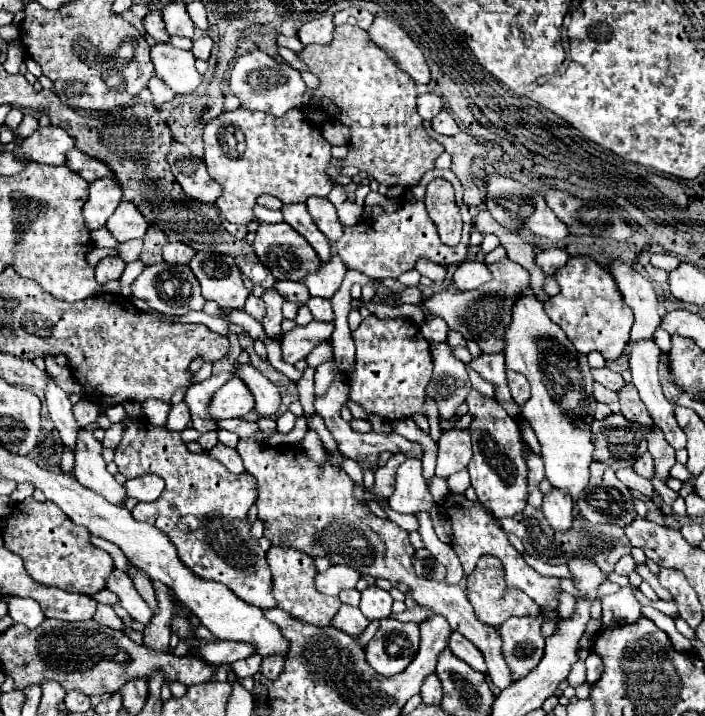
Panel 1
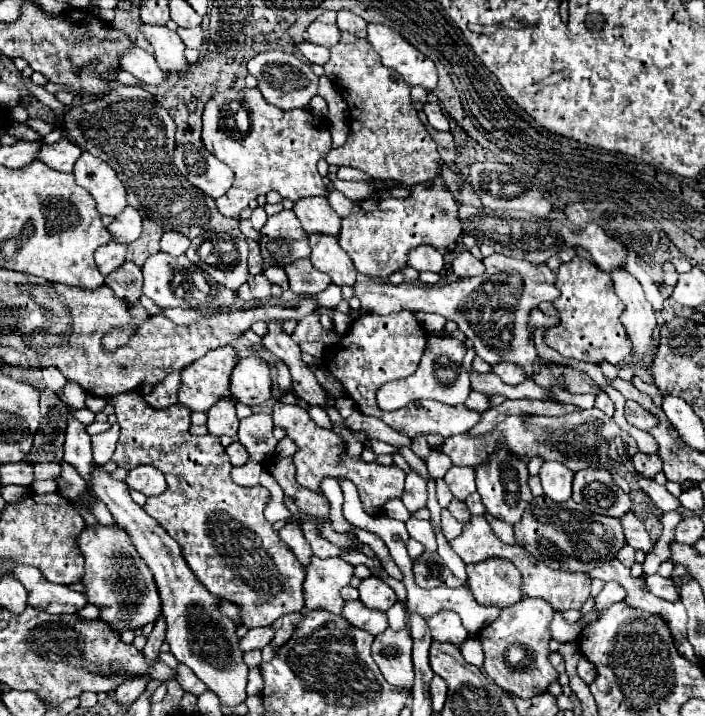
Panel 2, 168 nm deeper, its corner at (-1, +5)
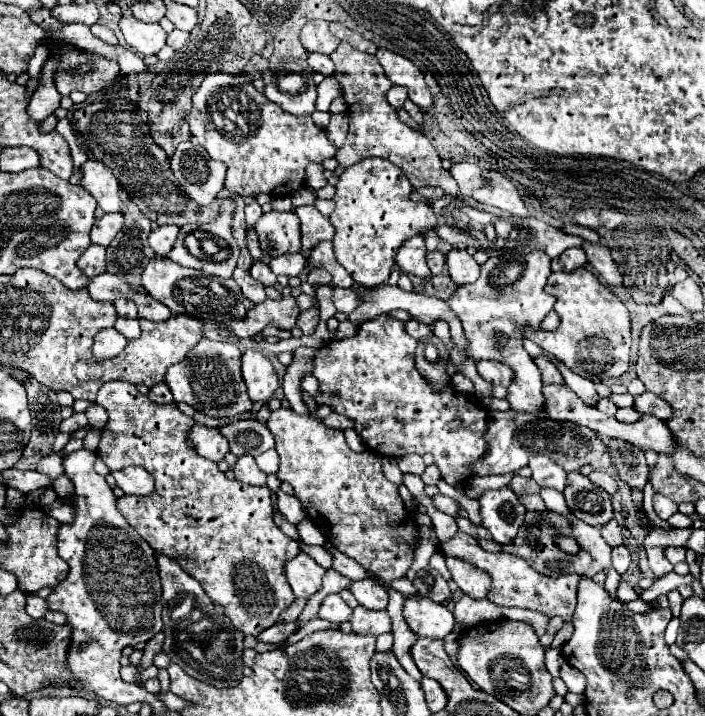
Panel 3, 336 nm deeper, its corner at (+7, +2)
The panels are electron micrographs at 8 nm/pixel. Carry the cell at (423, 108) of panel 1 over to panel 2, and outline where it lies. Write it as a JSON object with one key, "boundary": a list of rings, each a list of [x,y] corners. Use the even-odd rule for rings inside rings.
{"boundary":[[[411,87],[411,101],[413,101],[415,109],[421,111],[423,105],[427,103],[427,93],[425,93],[425,89],[423,89],[423,87]]]}

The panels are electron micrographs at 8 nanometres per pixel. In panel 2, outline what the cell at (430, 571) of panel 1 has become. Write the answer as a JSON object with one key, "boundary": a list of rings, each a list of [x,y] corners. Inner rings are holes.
{"boundary":[[[423,553],[419,557],[419,561],[413,565],[413,575],[415,575],[415,583],[423,589],[431,589],[431,587],[461,587],[461,581],[457,577],[453,577],[453,573],[449,571],[449,567],[443,563],[443,559],[437,553]]]}

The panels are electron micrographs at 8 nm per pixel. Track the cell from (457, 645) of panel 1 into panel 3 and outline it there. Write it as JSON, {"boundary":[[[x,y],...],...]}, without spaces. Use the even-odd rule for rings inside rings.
{"boundary":[[[407,598],[403,616],[417,636],[443,640],[455,626],[453,614],[431,598]]]}

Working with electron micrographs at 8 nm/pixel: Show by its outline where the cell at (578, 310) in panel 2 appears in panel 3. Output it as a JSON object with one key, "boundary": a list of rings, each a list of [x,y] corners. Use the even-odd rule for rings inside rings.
{"boundary":[[[577,268],[573,272],[551,272],[551,276],[547,278],[545,290],[557,298],[553,310],[559,314],[561,324],[553,332],[544,331],[540,328],[525,328],[523,330],[525,338],[539,344],[543,350],[547,350],[557,360],[561,360],[571,372],[575,372],[583,378],[599,376],[605,380],[605,378],[615,378],[615,376],[625,374],[627,366],[629,366],[629,348],[631,348],[631,334],[629,334],[631,318],[629,318],[629,310],[621,302],[621,298],[617,298],[607,286],[603,286],[597,280],[597,276],[593,272],[589,272],[587,268]]]}

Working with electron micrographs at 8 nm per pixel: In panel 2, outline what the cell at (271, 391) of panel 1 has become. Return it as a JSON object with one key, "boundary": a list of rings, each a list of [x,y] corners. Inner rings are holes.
{"boundary":[[[275,403],[273,407],[273,423],[275,427],[285,429],[287,437],[297,445],[297,453],[293,455],[293,463],[297,467],[295,479],[301,487],[323,493],[321,491],[321,481],[325,477],[333,477],[333,479],[349,479],[355,487],[357,493],[361,497],[363,509],[367,515],[371,517],[379,517],[383,511],[383,505],[389,499],[401,497],[403,485],[405,485],[405,473],[393,465],[393,467],[385,467],[379,463],[365,463],[361,457],[351,457],[347,453],[347,445],[341,441],[341,437],[337,433],[333,433],[331,429],[323,429],[319,427],[305,409],[297,407],[297,405],[281,405]]]}

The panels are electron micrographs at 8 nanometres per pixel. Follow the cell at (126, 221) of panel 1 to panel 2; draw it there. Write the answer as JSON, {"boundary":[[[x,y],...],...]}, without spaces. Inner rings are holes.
{"boundary":[[[127,205],[123,209],[123,213],[119,213],[107,229],[109,229],[113,241],[131,243],[141,235],[141,215],[137,209]]]}

